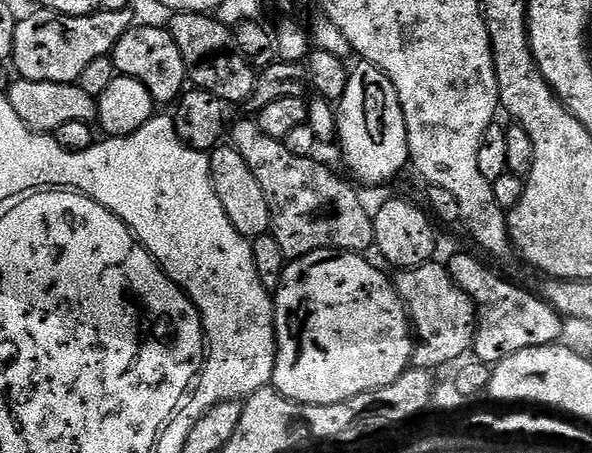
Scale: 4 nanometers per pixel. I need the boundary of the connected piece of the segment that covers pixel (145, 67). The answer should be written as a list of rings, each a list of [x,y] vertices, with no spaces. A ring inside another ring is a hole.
[[[133,26],[129,28],[114,46],[110,59],[114,62],[119,75],[129,76],[142,82],[142,86],[150,90],[152,99],[160,106],[175,105],[189,83],[188,71],[182,62],[182,50],[178,50],[178,42],[174,42],[171,31],[167,27],[139,28],[139,26]]]

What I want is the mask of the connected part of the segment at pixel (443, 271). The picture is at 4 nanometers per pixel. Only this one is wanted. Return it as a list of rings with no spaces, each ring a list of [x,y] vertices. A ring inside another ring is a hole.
[[[436,263],[406,268],[397,271],[394,276],[396,293],[408,311],[410,327],[414,333],[411,362],[411,367],[414,368],[437,370],[443,364],[455,365],[461,358],[469,355],[476,333],[474,302],[466,294],[466,290],[456,285],[447,267],[443,263]]]

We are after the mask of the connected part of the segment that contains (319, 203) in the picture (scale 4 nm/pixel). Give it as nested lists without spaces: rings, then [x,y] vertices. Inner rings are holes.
[[[255,119],[240,120],[230,128],[230,144],[246,158],[270,210],[270,235],[282,246],[289,261],[318,250],[367,253],[376,235],[372,225],[373,213],[364,209],[360,196],[340,176],[335,176],[312,156],[290,154],[283,140],[275,140],[260,132]]]

